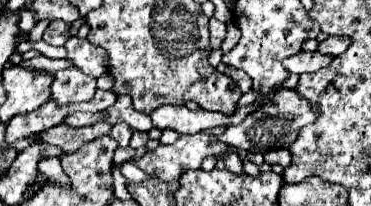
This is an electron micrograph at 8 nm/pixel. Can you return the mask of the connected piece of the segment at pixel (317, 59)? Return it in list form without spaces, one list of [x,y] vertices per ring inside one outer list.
[[[300,51],[300,55],[292,55],[292,57],[284,59],[284,67],[290,73],[304,75],[304,73],[316,73],[318,69],[328,67],[332,63],[332,59],[334,59],[334,55],[320,55],[318,51],[312,51],[312,53]]]

